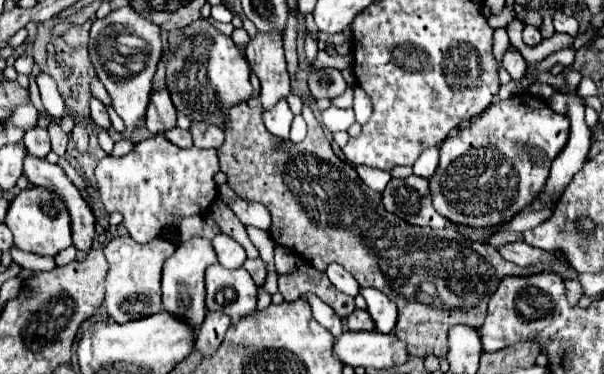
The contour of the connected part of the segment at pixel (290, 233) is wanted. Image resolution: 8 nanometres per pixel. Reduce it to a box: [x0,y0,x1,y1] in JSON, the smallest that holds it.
[218,102,542,358]

